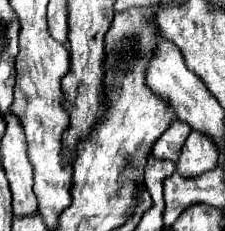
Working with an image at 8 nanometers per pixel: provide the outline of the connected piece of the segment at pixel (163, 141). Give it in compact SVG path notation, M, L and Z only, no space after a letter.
M173 121L169 129L155 141L153 145L153 155L159 159L171 159L177 161L179 149L183 147L187 135L191 133L191 127L183 121Z

